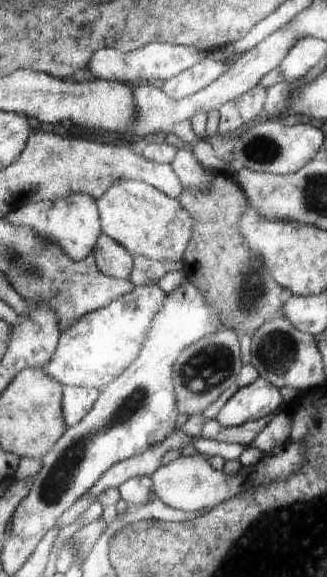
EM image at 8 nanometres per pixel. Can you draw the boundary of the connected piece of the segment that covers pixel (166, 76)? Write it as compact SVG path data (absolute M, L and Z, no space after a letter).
M149 43L149 46L141 47L141 50L124 51L120 48L106 47L105 50L97 51L93 57L89 71L94 77L110 81L121 81L137 87L143 82L155 80L171 80L182 72L195 66L199 60L205 60L203 50L189 48L189 46L173 46L173 44Z

